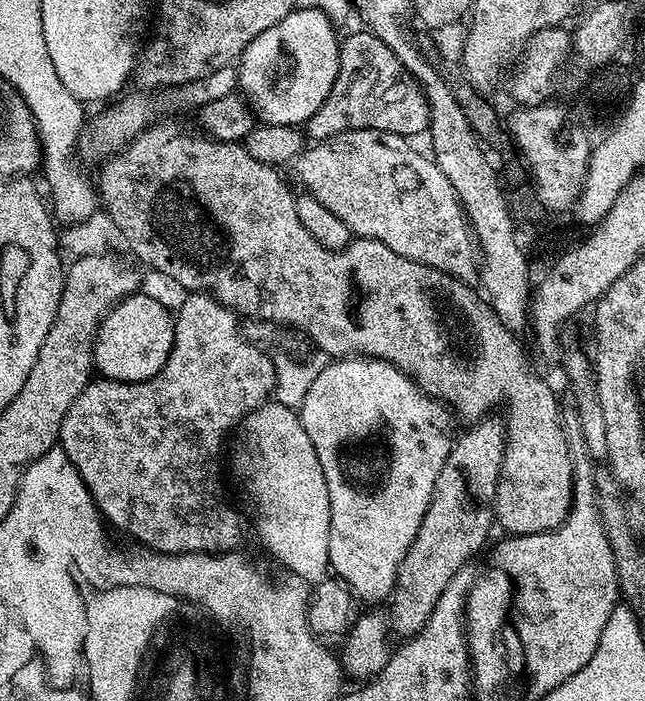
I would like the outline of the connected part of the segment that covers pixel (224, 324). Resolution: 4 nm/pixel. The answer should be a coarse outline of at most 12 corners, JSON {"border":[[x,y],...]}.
{"border":[[207,292],[166,366],[93,379],[60,423],[101,517],[230,552],[220,451],[276,386]]}

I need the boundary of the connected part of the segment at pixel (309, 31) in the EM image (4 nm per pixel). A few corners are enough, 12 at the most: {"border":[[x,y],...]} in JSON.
{"border":[[297,7],[246,46],[238,88],[259,123],[307,125],[341,37]]}

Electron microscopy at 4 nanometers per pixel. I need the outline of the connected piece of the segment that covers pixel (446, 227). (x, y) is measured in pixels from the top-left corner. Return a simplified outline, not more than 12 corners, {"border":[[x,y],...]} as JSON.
{"border":[[406,136],[305,147],[296,180],[360,238],[467,277],[450,178]]}

